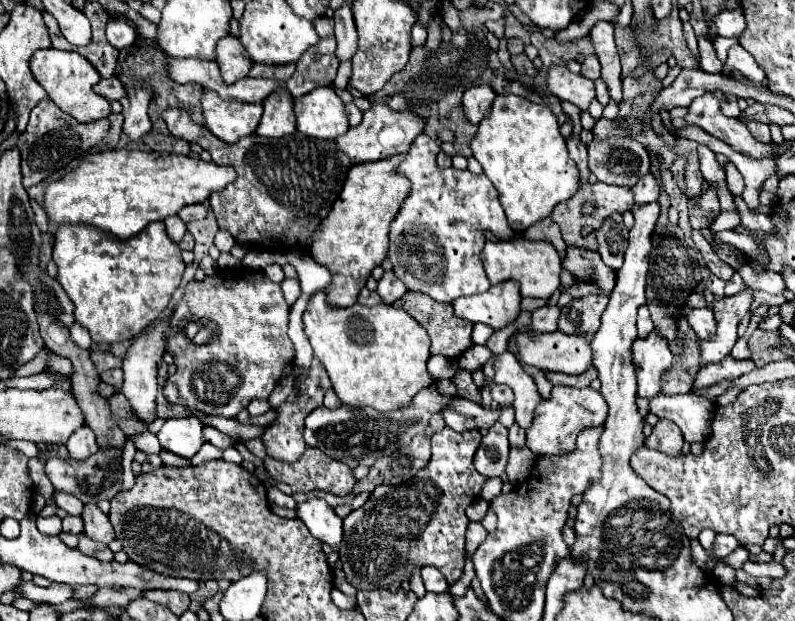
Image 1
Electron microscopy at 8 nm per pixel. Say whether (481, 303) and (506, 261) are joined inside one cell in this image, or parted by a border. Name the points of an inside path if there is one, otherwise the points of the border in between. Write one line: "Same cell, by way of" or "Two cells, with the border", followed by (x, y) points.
Two cells, with the border (493, 285), (500, 284), (500, 282), (505, 282), (506, 280), (517, 280), (519, 282), (520, 292), (523, 297)

